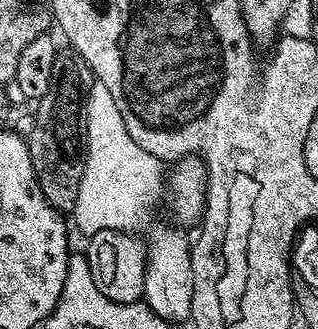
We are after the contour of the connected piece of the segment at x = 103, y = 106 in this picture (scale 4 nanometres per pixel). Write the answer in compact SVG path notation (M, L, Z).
M98 85L93 88L88 99L86 113L86 168L80 181L80 189L76 197L76 205L72 212L74 223L86 237L101 231L125 231L138 233L138 230L150 219L154 206L164 199L163 160L158 159L148 149L140 149L132 137L128 137L128 129L124 129L124 117L120 117L116 101L108 89Z

